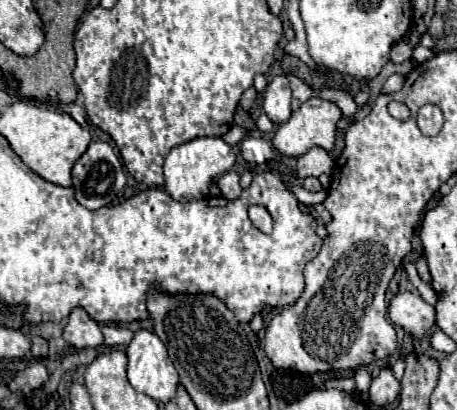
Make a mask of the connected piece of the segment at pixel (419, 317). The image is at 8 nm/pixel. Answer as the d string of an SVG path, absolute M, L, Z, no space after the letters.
M410 291L398 293L390 301L388 315L392 323L400 325L406 333L414 335L416 339L422 339L424 335L428 335L436 323L434 305L426 303L420 295L414 295Z

